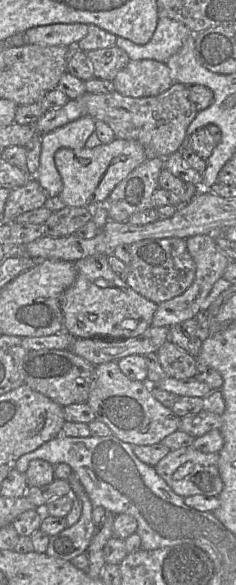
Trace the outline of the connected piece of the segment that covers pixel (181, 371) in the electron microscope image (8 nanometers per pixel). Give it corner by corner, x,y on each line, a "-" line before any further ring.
166,341
156,353
168,377
175,379
196,377
197,359
171,341

